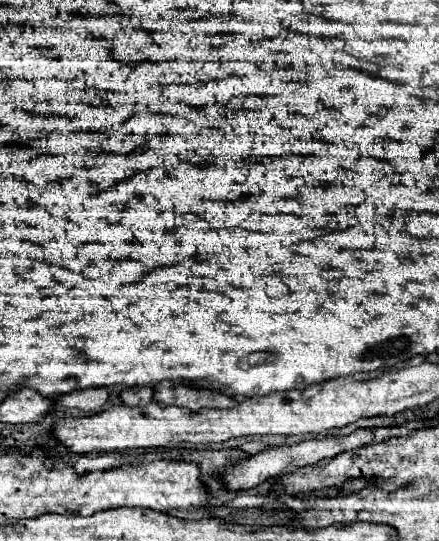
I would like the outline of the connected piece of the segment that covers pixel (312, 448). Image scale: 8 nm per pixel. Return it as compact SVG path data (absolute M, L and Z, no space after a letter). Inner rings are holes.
M357 428L355 432L347 434L347 436L339 436L339 434L329 434L329 436L317 436L317 438L307 438L299 444L293 444L293 446L277 446L277 448L269 448L269 450L263 450L259 454L253 454L249 456L249 460L243 460L235 466L229 466L227 472L225 472L225 482L231 490L247 490L247 488L253 488L257 486L259 482L265 482L273 476L279 476L279 474L285 474L285 472L291 472L295 468L301 468L301 466L309 466L309 464L315 464L315 462L321 462L325 458L333 458L345 450L355 450L355 448L361 448L361 446L367 446L373 438L373 430L371 428Z

